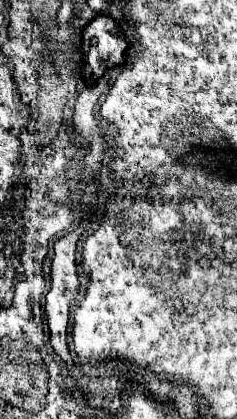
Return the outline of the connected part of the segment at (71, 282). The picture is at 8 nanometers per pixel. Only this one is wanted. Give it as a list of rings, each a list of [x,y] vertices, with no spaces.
[[[78,226],[76,230],[68,232],[66,236],[58,238],[54,242],[54,258],[52,258],[52,288],[46,294],[46,320],[48,320],[48,328],[50,328],[50,344],[54,348],[54,352],[70,366],[72,358],[68,352],[68,344],[66,344],[66,328],[68,328],[68,314],[70,314],[70,302],[76,298],[78,294],[78,270],[76,270],[76,244],[80,234],[84,232],[84,226]]]

